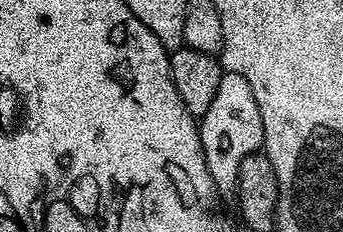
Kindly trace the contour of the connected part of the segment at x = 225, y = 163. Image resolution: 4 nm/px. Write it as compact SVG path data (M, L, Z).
M223 72L220 87L216 87L216 96L200 119L198 134L208 163L208 175L212 175L212 183L219 194L237 194L240 163L248 155L259 152L264 139L260 107L256 107L256 95L252 95L252 87L248 87L248 79L244 79L244 75Z

